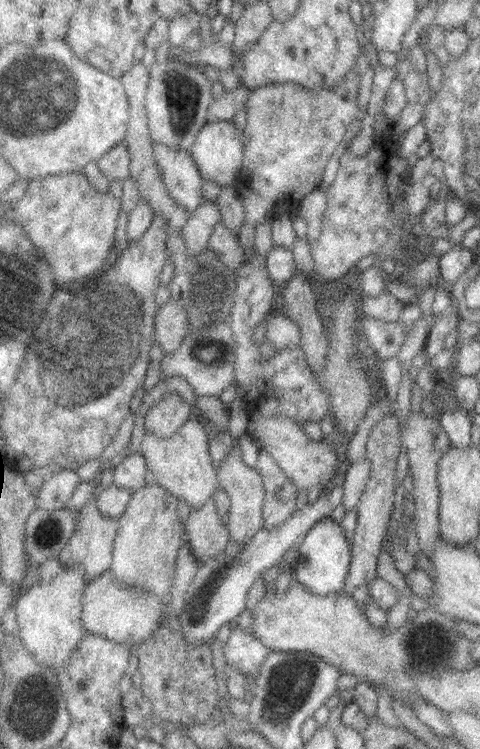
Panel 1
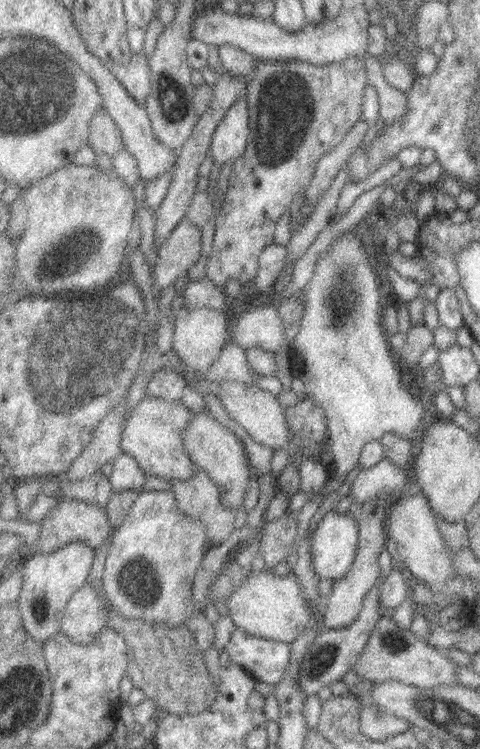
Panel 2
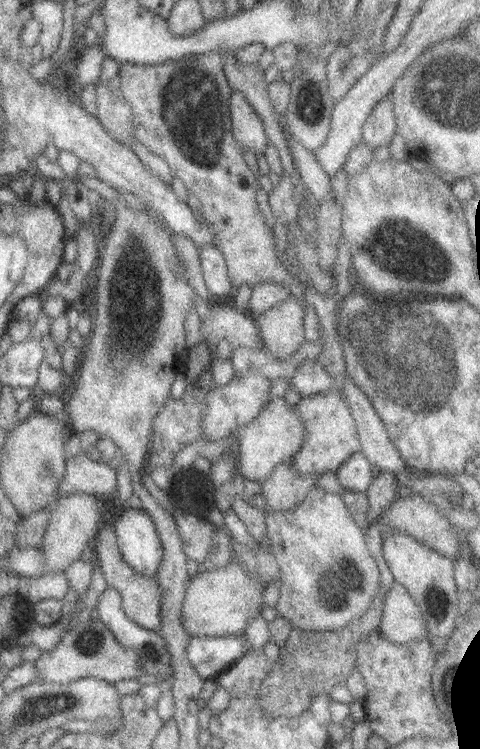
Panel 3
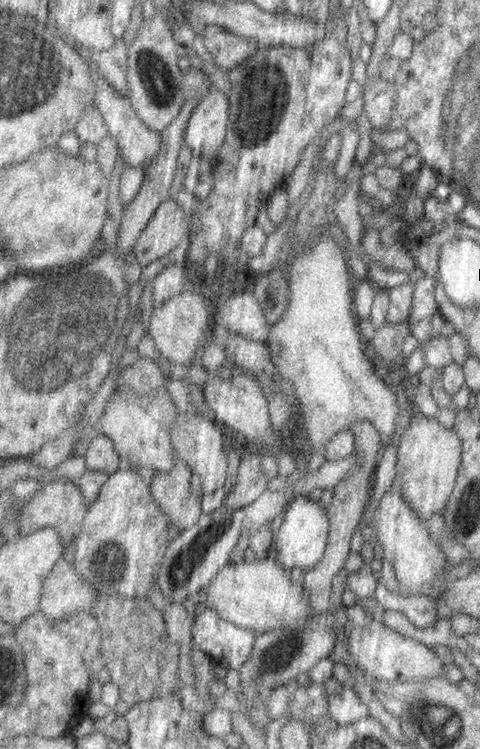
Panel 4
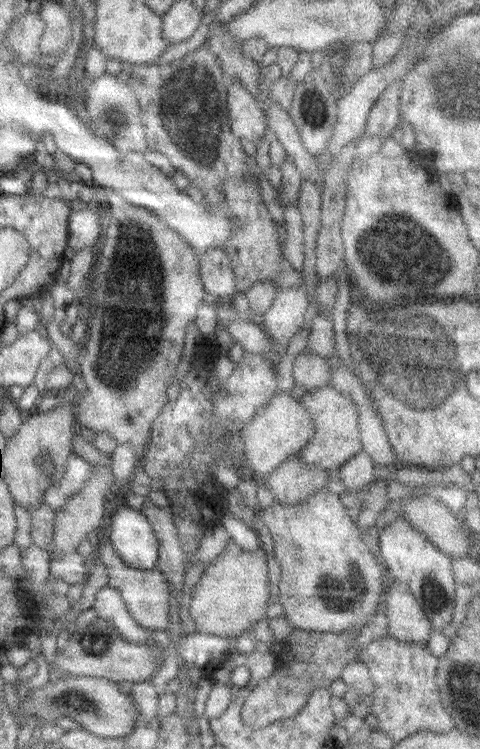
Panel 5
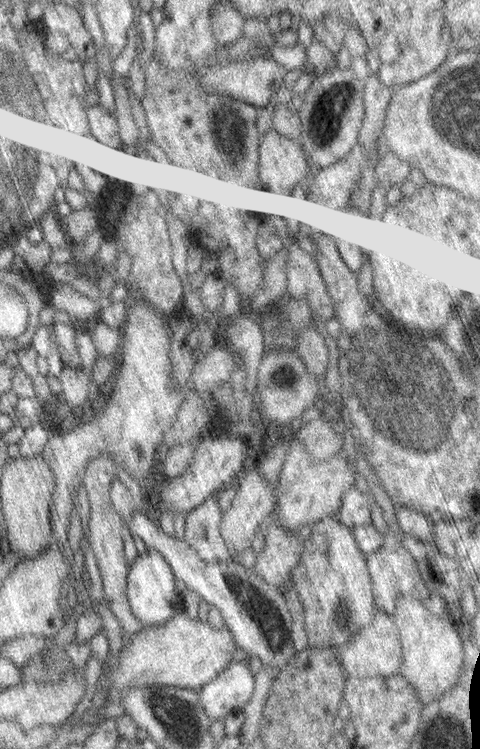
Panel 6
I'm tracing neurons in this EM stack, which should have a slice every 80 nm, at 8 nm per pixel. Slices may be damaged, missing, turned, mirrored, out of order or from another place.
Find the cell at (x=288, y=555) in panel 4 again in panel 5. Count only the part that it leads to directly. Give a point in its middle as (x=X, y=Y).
(x=132, y=537)

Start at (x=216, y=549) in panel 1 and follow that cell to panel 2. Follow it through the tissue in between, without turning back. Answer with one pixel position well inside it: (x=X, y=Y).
(x=200, y=498)

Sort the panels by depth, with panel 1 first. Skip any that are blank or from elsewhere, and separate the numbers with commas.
1, 6, 4, 2, 3, 5

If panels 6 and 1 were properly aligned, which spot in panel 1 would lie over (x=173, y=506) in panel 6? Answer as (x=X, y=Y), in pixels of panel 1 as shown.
(x=308, y=469)

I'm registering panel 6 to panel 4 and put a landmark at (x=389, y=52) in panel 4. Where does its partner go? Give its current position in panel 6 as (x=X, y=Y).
(x=100, y=74)

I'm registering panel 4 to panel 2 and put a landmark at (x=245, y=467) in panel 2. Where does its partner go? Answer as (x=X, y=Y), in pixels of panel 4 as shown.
(x=219, y=451)

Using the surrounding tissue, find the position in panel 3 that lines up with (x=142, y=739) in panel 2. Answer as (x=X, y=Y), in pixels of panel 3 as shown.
(x=337, y=739)

